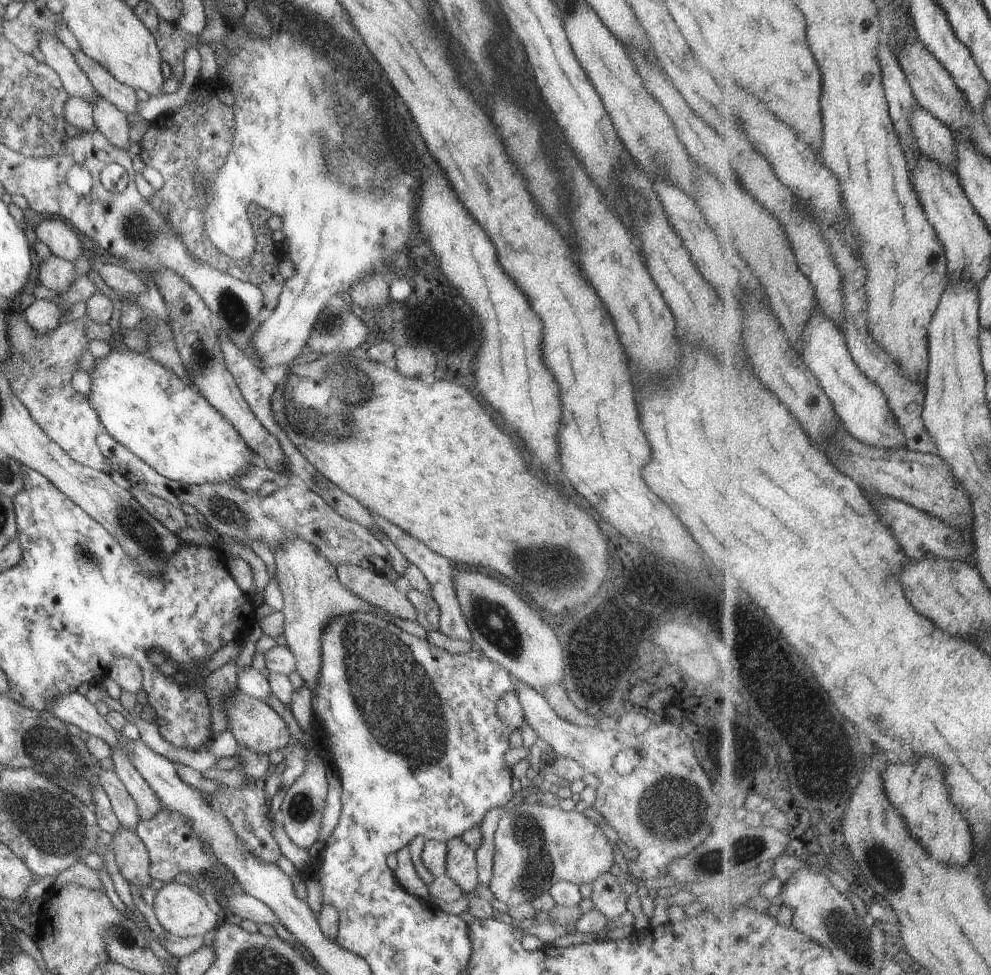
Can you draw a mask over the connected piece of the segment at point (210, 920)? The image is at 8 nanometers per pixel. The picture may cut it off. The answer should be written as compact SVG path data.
M175 881L164 883L160 889L156 890L152 910L165 932L180 937L203 936L211 928L216 928L222 920L218 913L214 913L208 907L201 892Z

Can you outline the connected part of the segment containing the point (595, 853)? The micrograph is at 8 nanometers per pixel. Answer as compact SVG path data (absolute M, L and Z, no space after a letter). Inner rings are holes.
M519 801L510 810L503 810L494 832L492 858L493 868L499 872L493 870L491 882L487 884L493 896L505 906L513 906L523 902L523 898L519 898L521 892L536 895L547 891L557 881L567 881L574 885L592 883L601 873L607 872L614 861L613 845L596 829L594 823L594 820L581 814L579 809L564 811L558 806L550 807L540 802Z

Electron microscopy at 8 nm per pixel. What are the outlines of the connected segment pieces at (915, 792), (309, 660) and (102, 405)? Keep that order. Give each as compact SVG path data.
M925 758L919 764L907 766L891 766L883 774L885 792L889 794L891 804L905 816L909 832L919 840L919 844L939 862L969 866L973 856L973 836L969 830L969 822L961 816L961 812L953 806L947 786L943 784L943 768L933 760Z
M301 537L281 541L274 548L273 554L276 565L276 584L283 598L281 610L284 616L283 638L286 640L286 647L294 656L294 670L298 672L302 682L310 688L310 692L317 684L318 668L321 664L321 631L333 617L352 612L371 611L411 636L426 638L426 630L414 620L404 621L376 606L371 608L369 603L362 601L361 597L355 596L348 588L345 588L338 581L336 570L329 567L328 560L323 555L318 555L313 545L306 543Z
M111 348L103 358L95 358L93 369L88 376L91 379L88 403L97 413L106 433L166 479L186 485L227 482L232 476L239 475L241 470L244 474L245 467L251 465L245 455L253 453L252 449L246 446L225 417L197 390L194 391L191 384L181 381L173 371L150 359L143 352Z

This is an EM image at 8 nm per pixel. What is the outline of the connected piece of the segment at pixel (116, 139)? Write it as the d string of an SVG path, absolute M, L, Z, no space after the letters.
M99 96L90 103L94 129L99 131L113 146L129 152L131 143L127 138L129 125L125 120L126 114Z

